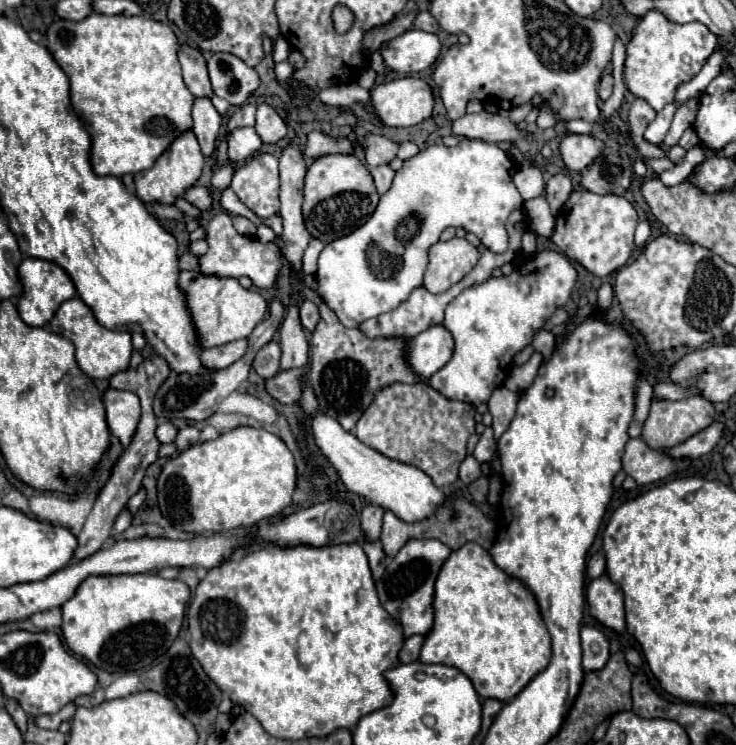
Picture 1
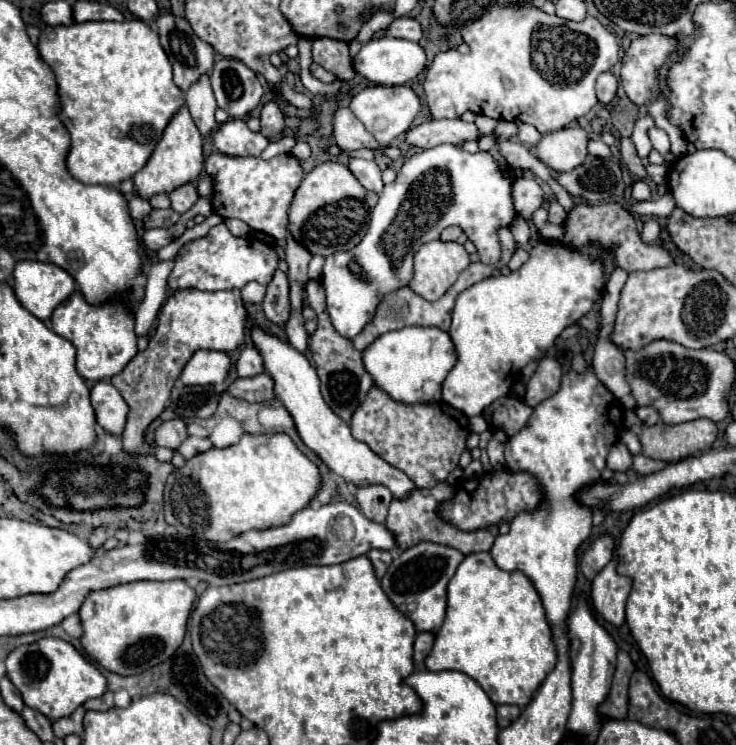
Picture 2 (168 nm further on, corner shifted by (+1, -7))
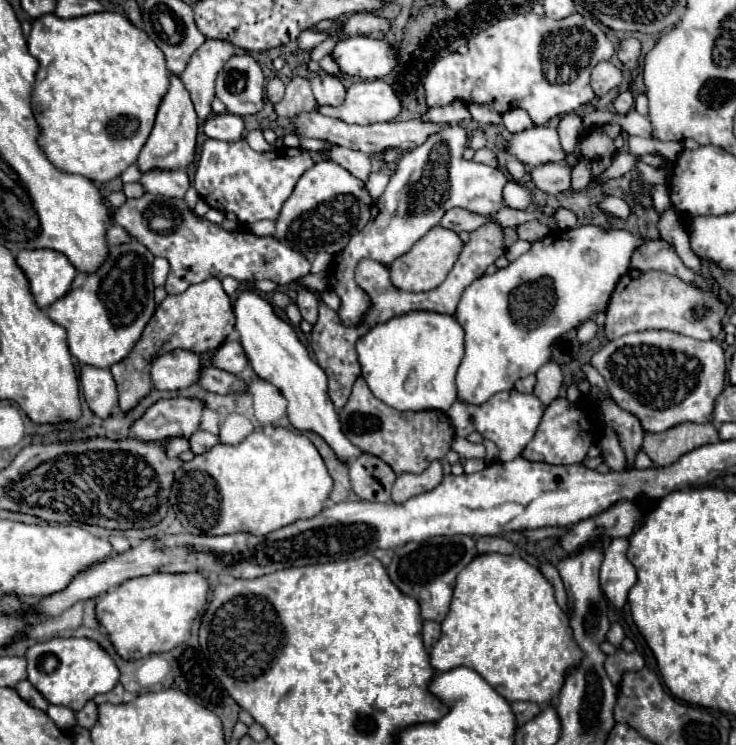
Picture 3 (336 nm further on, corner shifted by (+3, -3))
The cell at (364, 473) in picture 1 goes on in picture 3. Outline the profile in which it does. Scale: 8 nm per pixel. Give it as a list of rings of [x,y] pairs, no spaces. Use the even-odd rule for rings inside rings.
[[[254,290],[240,292],[234,304],[234,314],[236,314],[236,330],[240,334],[240,344],[248,356],[250,366],[262,380],[274,384],[284,394],[284,398],[288,400],[288,418],[292,426],[296,430],[312,430],[320,434],[342,462],[360,456],[362,452],[340,430],[338,414],[326,394],[324,370],[308,356],[308,350],[298,340],[292,326],[286,320],[282,320],[274,312],[272,304],[266,302]]]

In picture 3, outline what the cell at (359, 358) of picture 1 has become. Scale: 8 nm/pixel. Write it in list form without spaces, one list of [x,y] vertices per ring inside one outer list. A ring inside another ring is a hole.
[[[320,302],[320,316],[312,330],[312,350],[314,350],[314,356],[320,364],[320,368],[328,376],[328,396],[336,408],[342,408],[346,404],[346,400],[350,398],[352,384],[360,376],[360,364],[358,364],[358,354],[356,354],[358,338],[360,338],[360,334],[354,326],[344,326],[338,312],[330,310],[324,302]]]

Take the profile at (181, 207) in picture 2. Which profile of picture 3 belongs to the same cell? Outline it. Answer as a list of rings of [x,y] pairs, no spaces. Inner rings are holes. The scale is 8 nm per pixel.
[[[148,170],[142,174],[140,184],[148,194],[158,194],[166,198],[182,198],[190,186],[184,170]]]

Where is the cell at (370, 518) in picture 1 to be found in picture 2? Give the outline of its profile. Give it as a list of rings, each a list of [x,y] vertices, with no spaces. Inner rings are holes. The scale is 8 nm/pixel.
[[[358,486],[356,500],[360,504],[362,514],[368,520],[384,522],[388,514],[388,506],[392,502],[392,494],[388,494],[384,486]]]

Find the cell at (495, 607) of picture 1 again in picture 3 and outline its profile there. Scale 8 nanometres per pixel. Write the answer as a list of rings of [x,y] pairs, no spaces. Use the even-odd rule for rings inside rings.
[[[480,554],[456,578],[450,612],[442,622],[442,636],[432,646],[430,656],[432,666],[438,672],[448,672],[458,666],[476,670],[508,702],[528,700],[550,704],[558,698],[566,672],[580,666],[582,650],[574,640],[566,612],[556,604],[554,586],[536,566],[528,564],[520,556]]]

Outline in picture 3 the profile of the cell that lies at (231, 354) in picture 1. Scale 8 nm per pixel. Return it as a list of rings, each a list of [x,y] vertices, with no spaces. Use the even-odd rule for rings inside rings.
[[[174,350],[156,356],[150,366],[150,380],[156,390],[182,390],[198,380],[200,356]]]

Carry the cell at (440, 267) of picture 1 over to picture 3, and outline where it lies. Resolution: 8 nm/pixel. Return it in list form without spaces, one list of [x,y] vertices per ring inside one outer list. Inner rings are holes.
[[[434,226],[426,236],[422,236],[406,254],[398,256],[390,266],[390,280],[396,288],[408,292],[426,292],[442,284],[446,274],[452,270],[458,260],[458,250],[462,250],[462,240],[456,232],[442,226]]]

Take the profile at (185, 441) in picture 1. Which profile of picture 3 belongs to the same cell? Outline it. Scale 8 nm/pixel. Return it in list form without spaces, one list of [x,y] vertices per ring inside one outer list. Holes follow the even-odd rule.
[[[198,430],[196,434],[190,436],[190,450],[194,454],[204,454],[208,452],[212,446],[216,446],[220,442],[220,438],[216,434],[210,434],[206,430]]]

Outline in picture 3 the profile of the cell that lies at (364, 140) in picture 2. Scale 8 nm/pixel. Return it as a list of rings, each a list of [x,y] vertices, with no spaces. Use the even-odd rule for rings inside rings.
[[[316,74],[312,80],[312,90],[314,90],[314,96],[318,100],[318,104],[332,104],[332,106],[338,106],[338,102],[342,102],[342,98],[346,96],[346,88],[344,84],[340,82],[338,76],[334,74]]]

